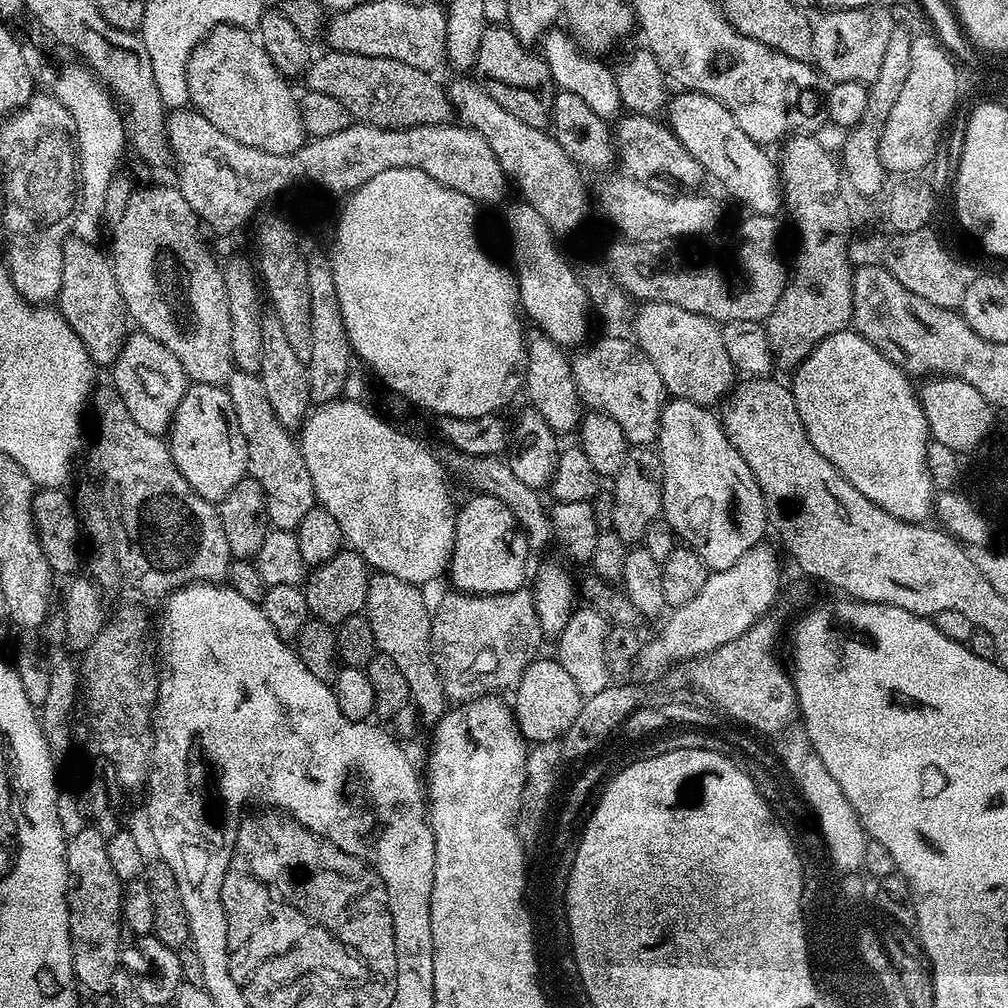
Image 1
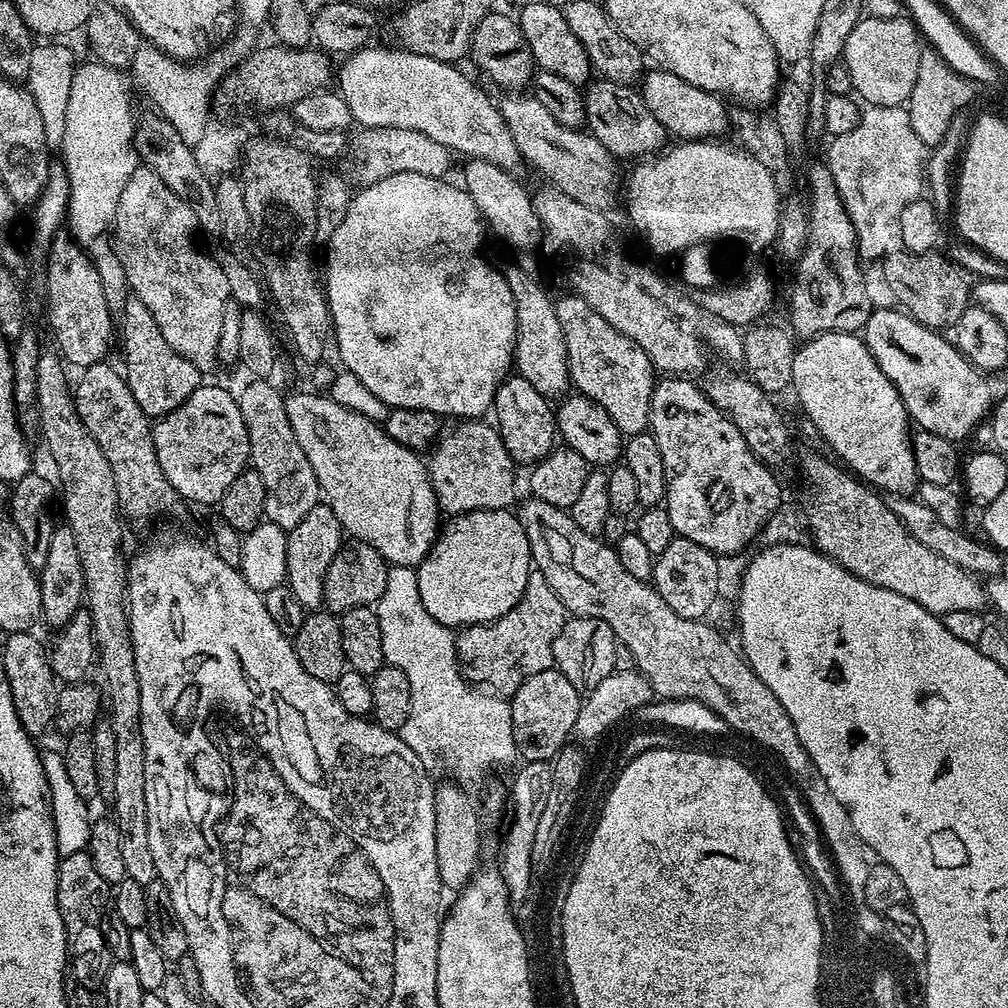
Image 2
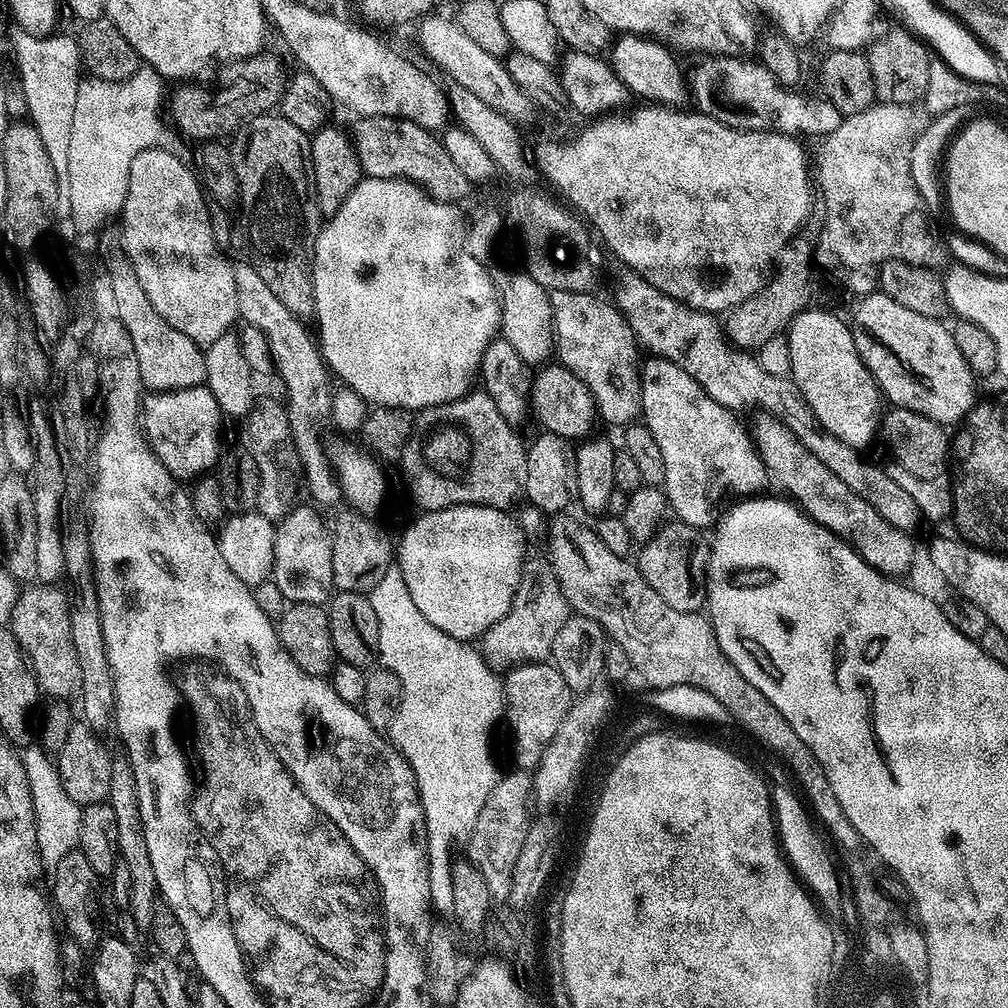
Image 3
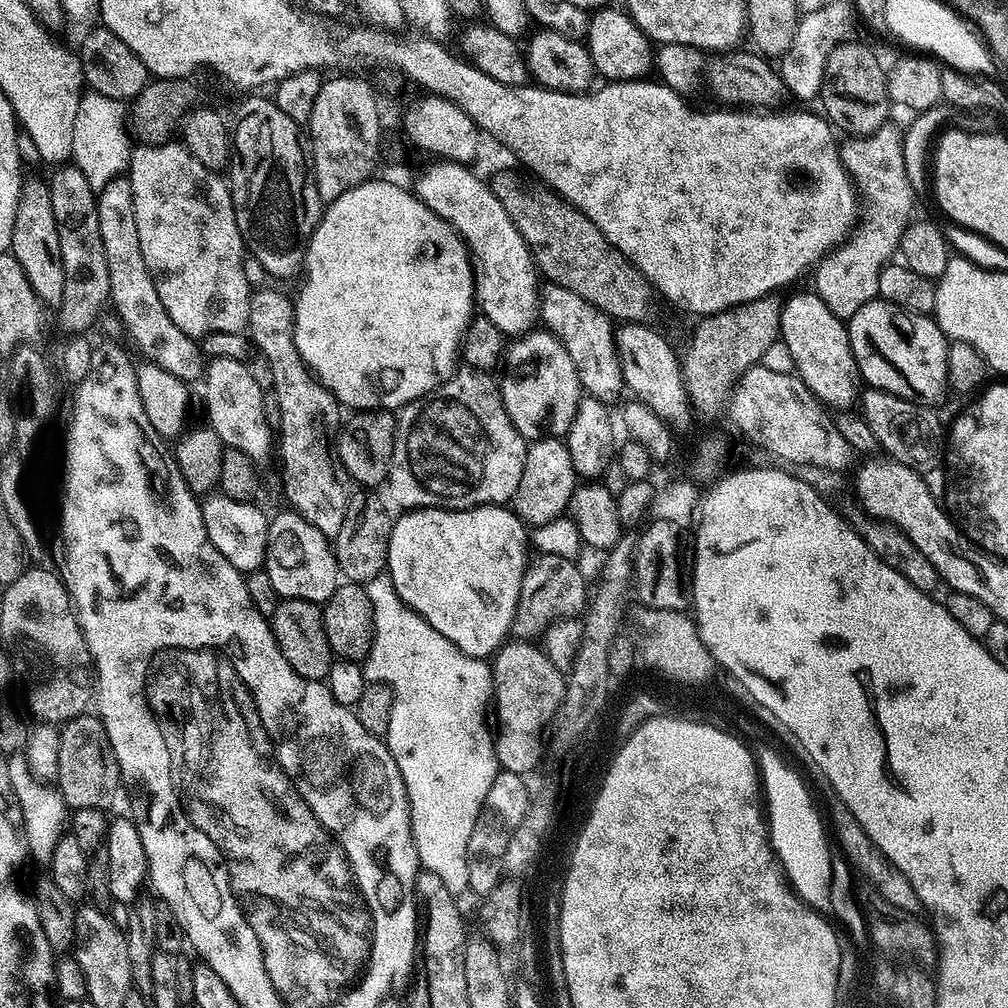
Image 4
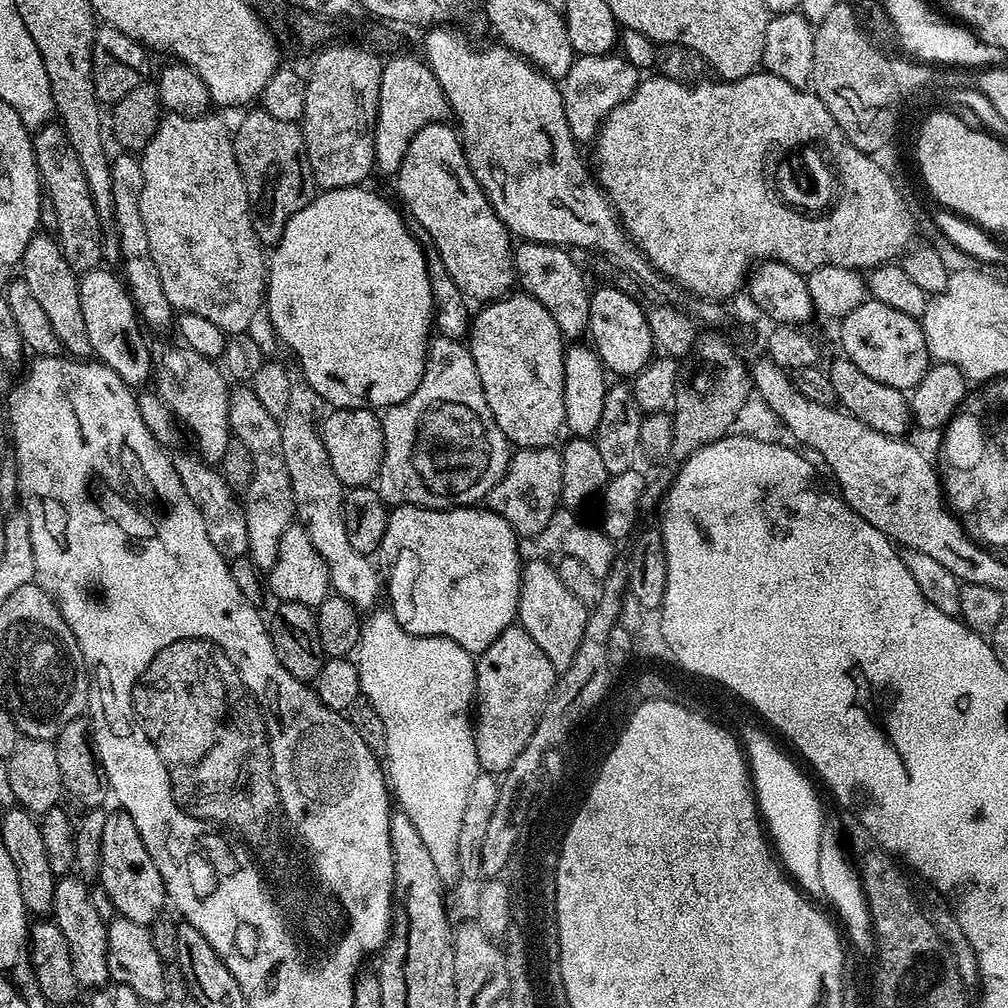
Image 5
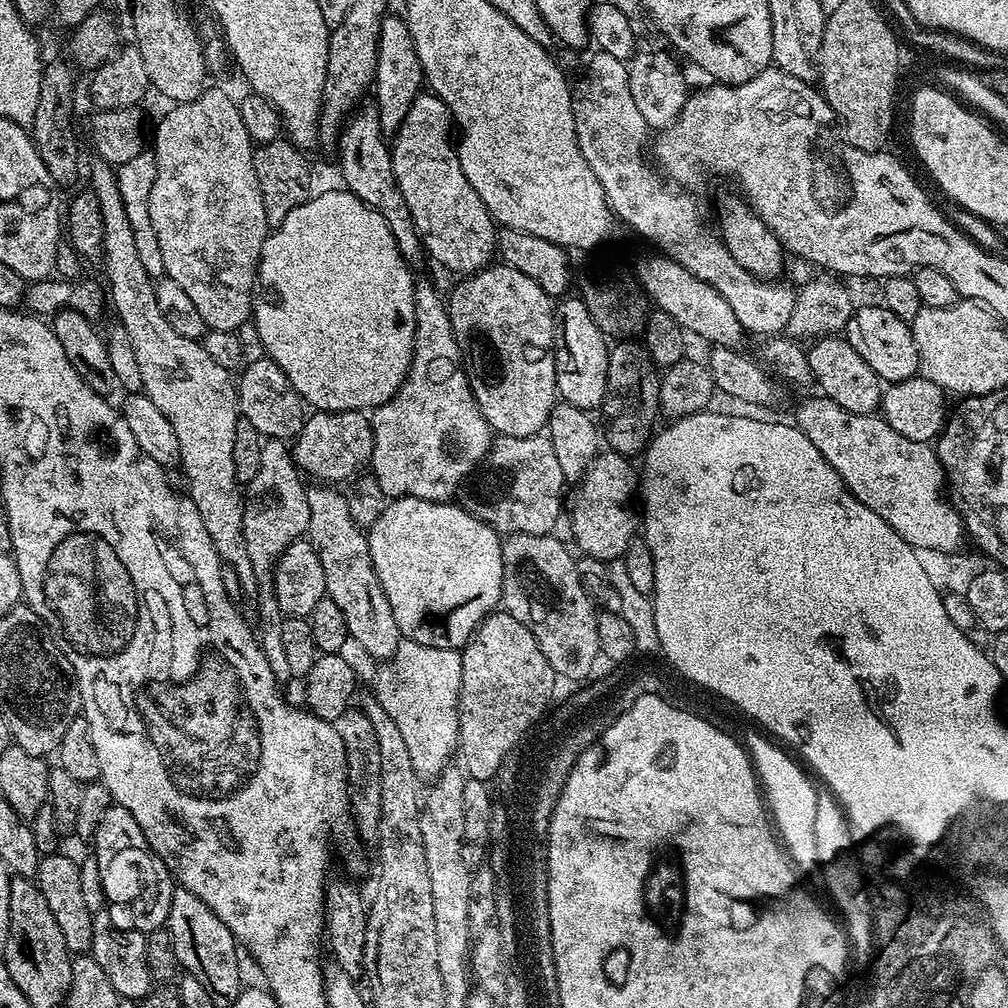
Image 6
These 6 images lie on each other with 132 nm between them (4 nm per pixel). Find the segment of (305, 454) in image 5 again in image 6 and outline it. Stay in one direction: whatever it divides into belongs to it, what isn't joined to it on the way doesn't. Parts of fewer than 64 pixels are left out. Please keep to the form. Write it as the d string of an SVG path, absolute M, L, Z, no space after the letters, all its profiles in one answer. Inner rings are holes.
M320 482L309 487L310 520L307 539L311 540L326 574L326 596L333 600L346 618L349 637L364 652L387 661L400 646L400 627L394 622L390 602L372 565L372 555L365 529L350 518L347 495L339 487ZM316 487L316 488L313 488ZM340 491L340 492L339 492ZM388 656L388 657L387 657Z

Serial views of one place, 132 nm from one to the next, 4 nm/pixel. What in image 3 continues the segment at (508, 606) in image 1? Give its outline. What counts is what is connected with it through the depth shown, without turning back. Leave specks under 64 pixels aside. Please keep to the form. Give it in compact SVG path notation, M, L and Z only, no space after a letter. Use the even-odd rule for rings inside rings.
M529 559L520 576L510 610L482 637L482 655L489 664L500 670L511 670L518 664L547 661L552 654L554 637L558 635L558 630L562 630L562 622L566 622L569 615L568 600L556 577L556 569L547 559Z

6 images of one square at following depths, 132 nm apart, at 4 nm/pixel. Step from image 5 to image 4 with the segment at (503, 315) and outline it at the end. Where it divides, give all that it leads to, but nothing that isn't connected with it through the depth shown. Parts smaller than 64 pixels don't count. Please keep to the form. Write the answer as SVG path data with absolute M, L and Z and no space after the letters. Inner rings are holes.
M533 330L517 336L507 345L506 364L512 367L509 376L499 377L500 397L510 414L510 422L525 440L560 438L567 433L570 422L582 399L578 370L566 354L566 346L547 330Z

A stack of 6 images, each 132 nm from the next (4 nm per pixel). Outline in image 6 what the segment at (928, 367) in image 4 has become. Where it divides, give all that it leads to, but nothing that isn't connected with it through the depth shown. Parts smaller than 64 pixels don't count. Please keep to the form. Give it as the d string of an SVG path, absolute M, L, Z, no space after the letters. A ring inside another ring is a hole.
M879 303L876 304L868 304L865 308L857 307L853 311L846 329L846 338L850 346L854 346L862 362L866 362L866 366L870 366L870 370L874 370L874 374L878 374L881 381L909 380L920 371L918 346L914 342L909 321L898 318L898 314Z

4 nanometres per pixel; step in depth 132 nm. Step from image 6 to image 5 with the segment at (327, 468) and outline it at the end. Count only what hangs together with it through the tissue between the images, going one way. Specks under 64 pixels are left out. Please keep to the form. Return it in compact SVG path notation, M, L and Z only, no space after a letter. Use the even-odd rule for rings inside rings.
M369 407L337 408L329 411L329 413L329 416L327 413L323 417L320 437L334 474L338 477L340 483L348 488L363 488L371 485L379 477L380 463L384 460L384 426L381 417Z

